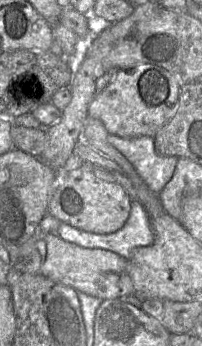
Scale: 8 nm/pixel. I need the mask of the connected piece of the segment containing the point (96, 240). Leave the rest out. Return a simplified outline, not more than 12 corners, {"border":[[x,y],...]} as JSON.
{"border":[[132,200],[123,227],[95,234],[60,223],[56,234],[84,248],[108,250],[129,259],[149,246],[149,216]]}

